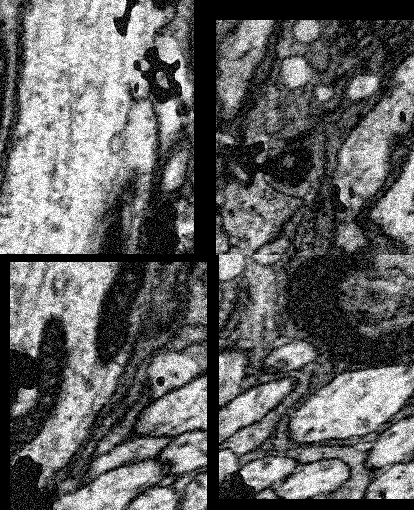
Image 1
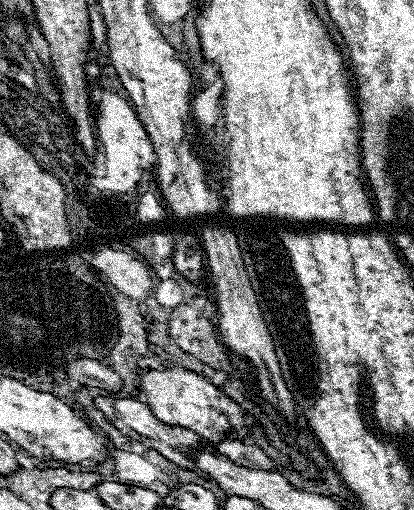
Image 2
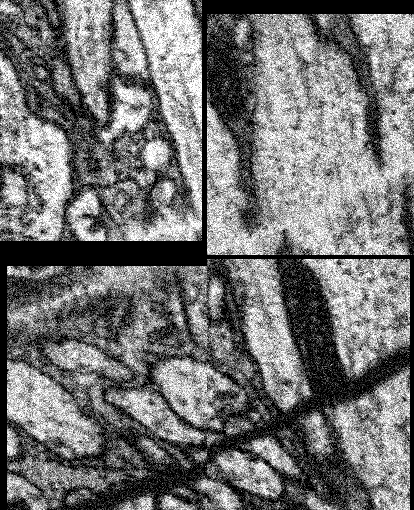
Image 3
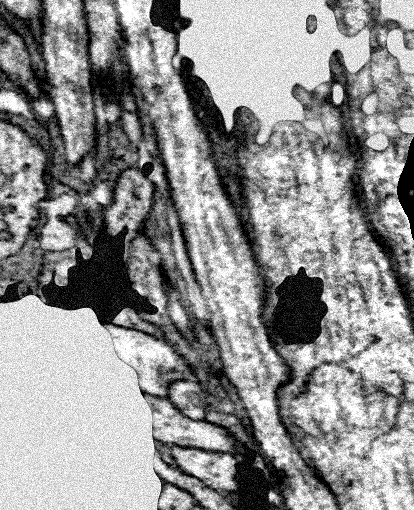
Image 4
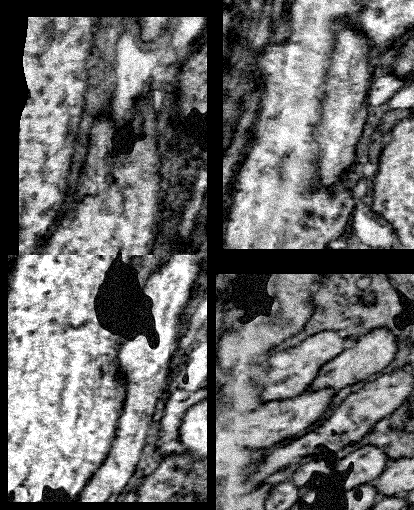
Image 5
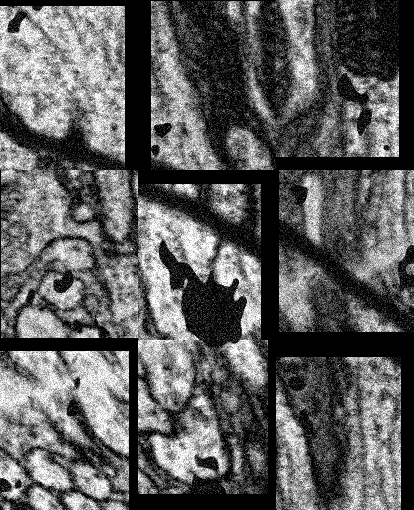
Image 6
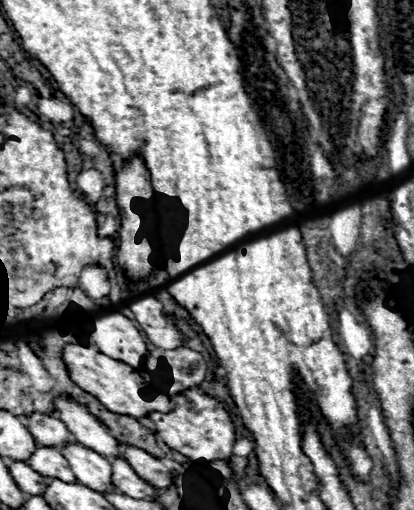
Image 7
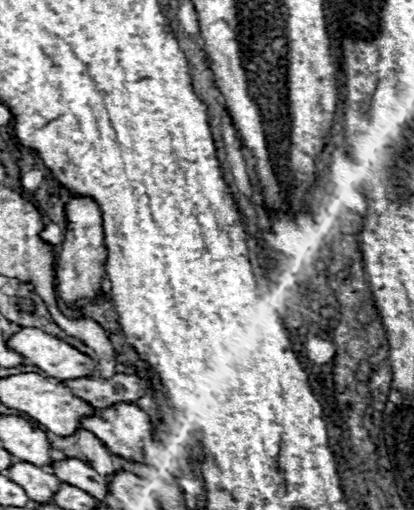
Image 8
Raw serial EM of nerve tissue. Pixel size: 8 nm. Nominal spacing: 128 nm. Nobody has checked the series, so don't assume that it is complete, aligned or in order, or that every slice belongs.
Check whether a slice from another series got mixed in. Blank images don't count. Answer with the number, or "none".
none

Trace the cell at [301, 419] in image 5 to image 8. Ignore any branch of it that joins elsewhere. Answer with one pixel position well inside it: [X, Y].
[54, 406]

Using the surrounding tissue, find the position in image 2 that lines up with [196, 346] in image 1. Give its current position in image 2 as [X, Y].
[212, 353]

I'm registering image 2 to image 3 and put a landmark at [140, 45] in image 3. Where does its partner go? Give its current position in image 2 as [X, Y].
[127, 101]

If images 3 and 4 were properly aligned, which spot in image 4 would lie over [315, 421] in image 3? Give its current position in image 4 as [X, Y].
[293, 430]

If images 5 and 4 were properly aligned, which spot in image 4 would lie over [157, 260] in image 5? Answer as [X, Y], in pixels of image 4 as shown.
[254, 292]

